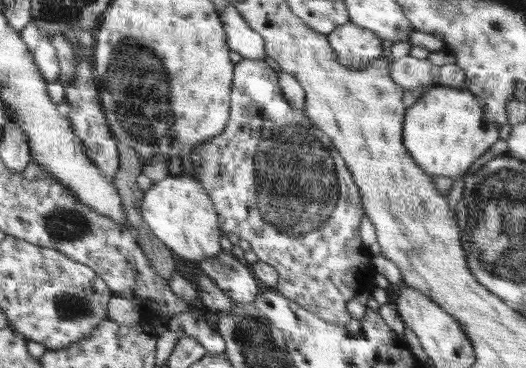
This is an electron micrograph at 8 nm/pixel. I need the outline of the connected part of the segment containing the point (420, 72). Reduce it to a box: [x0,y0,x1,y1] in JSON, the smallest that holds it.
[389,55,437,90]

